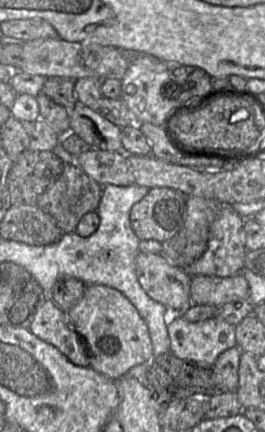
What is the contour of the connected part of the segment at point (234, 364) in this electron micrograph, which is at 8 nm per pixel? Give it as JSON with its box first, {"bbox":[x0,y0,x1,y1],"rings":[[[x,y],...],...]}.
{"bbox":[212,346,242,392],"rings":[[[238,346],[223,352],[212,366],[213,385],[219,392],[236,392],[239,384],[239,363],[242,351]]]}

